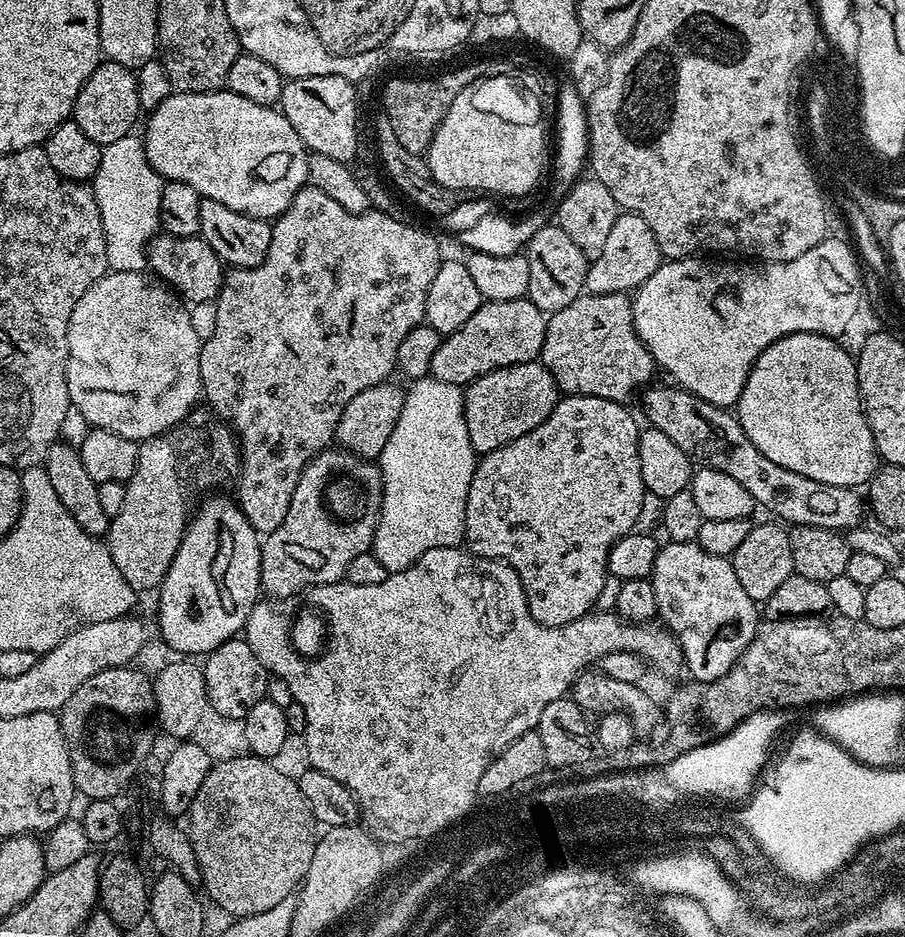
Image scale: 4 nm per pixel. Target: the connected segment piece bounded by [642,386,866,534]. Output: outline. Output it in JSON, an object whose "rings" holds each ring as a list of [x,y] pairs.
{"rings":[[[679,386],[656,387],[645,387],[642,392],[647,423],[669,436],[681,448],[682,454],[689,456],[693,465],[730,474],[734,482],[745,487],[753,505],[760,507],[761,504],[772,515],[769,517],[780,522],[789,520],[792,526],[818,526],[841,534],[861,527],[863,520],[860,519],[864,512],[866,516],[866,504],[859,491],[814,482],[814,478],[794,474],[794,470],[770,462],[770,458],[746,438],[746,430],[742,430],[740,421],[729,409],[714,406]]]}

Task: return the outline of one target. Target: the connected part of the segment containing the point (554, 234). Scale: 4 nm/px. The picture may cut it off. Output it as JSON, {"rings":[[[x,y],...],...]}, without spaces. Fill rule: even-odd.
{"rings":[[[545,224],[540,227],[527,243],[525,256],[530,273],[527,299],[546,314],[565,309],[583,293],[588,258],[559,225]]]}

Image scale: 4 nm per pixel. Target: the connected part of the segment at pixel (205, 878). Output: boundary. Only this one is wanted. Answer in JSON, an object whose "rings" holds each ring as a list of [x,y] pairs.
{"rings":[[[247,754],[232,758],[228,761],[222,761],[213,766],[209,773],[206,774],[205,781],[202,782],[201,789],[198,790],[197,796],[193,798],[192,804],[189,806],[186,813],[186,821],[188,820],[188,828],[186,827],[186,835],[192,849],[194,850],[194,858],[200,867],[199,883],[204,884],[204,888],[208,891],[207,899],[217,904],[224,912],[229,912],[232,918],[239,918],[248,915],[262,914],[263,911],[268,911],[272,906],[276,906],[283,899],[291,897],[304,883],[304,876],[310,870],[310,858],[314,858],[314,850],[318,839],[317,825],[311,814],[311,810],[307,806],[306,799],[302,796],[302,791],[299,789],[297,781],[280,768],[275,768],[271,759],[263,756],[253,756]]]}

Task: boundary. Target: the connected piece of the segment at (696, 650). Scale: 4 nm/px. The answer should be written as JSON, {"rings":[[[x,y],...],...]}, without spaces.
{"rings":[[[693,542],[691,544],[665,543],[654,562],[654,570],[650,577],[654,586],[656,614],[663,627],[669,632],[678,634],[680,650],[684,653],[683,667],[693,681],[698,684],[714,682],[722,678],[742,658],[742,654],[756,637],[756,629],[762,616],[756,613],[757,601],[742,590],[742,582],[738,582],[738,574],[734,570],[731,559],[727,556],[710,554],[705,548]]]}

